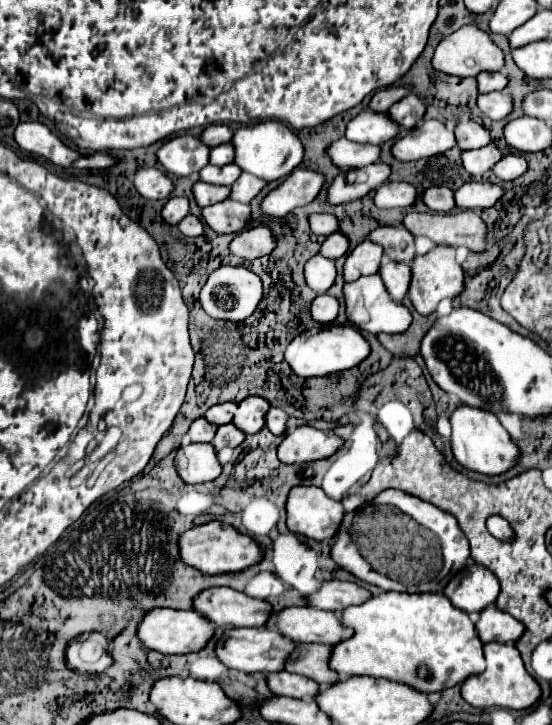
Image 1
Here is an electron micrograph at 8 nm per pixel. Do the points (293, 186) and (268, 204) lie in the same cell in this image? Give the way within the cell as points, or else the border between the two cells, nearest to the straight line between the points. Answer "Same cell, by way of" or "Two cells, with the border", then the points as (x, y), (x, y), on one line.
Same cell, by way of (283, 197)

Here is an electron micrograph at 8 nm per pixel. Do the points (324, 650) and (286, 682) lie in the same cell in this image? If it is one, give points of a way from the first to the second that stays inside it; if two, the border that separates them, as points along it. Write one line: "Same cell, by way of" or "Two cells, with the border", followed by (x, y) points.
Two cells, with the border (285, 670), (290, 673), (304, 675), (308, 679), (313, 679), (321, 685), (322, 689)

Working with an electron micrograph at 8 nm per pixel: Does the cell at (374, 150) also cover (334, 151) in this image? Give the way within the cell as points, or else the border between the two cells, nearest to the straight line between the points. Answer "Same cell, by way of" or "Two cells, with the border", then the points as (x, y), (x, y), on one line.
Same cell, by way of (354, 159)

